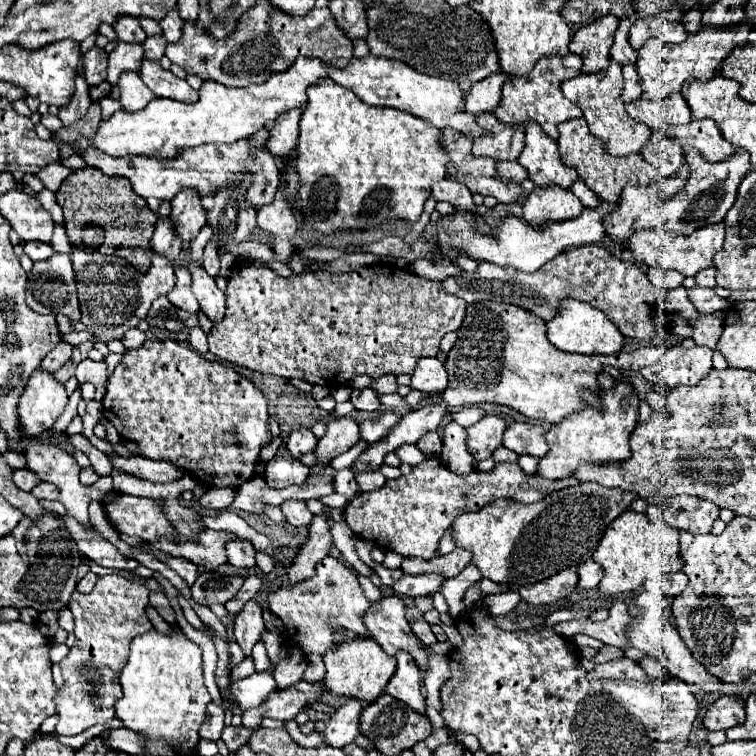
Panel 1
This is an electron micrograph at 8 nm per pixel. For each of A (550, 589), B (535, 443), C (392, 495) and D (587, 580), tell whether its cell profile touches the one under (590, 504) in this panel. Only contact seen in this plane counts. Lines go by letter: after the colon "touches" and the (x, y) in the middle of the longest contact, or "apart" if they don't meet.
A: touches (547, 578)
B: apart
C: touches (512, 502)
D: touches (584, 561)

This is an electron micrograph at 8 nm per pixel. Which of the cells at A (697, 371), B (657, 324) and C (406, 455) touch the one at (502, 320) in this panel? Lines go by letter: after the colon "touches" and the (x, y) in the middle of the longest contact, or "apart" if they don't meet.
A: touches (654, 361)
B: touches (513, 305)
C: touches (403, 446)

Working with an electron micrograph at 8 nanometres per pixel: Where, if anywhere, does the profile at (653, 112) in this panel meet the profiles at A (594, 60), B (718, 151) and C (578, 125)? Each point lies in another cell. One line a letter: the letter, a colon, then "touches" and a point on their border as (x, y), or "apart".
A: apart
B: touches (678, 124)
C: apart

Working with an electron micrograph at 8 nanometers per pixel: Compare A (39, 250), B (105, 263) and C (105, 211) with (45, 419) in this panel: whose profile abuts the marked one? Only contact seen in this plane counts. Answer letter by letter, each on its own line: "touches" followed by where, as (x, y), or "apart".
A: apart
B: touches (56, 380)
C: apart

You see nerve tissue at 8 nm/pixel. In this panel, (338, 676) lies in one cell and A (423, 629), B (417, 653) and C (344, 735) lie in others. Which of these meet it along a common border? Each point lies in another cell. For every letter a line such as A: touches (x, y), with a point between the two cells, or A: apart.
A: apart
B: touches (381, 648)
C: touches (355, 699)

